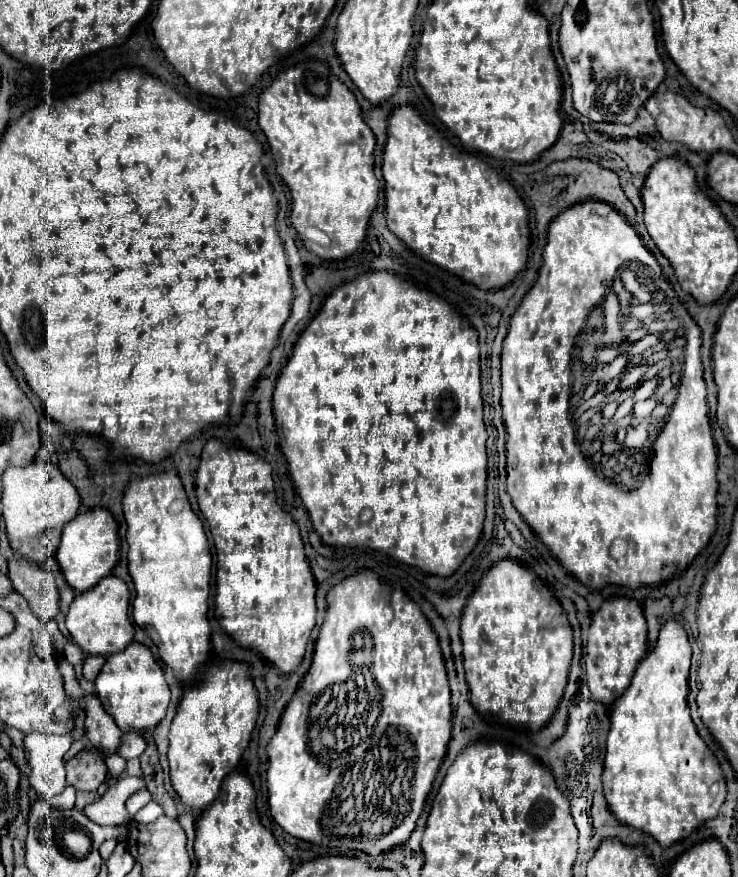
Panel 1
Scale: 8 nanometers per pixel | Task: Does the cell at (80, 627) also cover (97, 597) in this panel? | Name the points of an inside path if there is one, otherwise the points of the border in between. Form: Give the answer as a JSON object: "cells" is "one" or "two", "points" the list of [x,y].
{"cells":"one","points":[[83,623]]}

